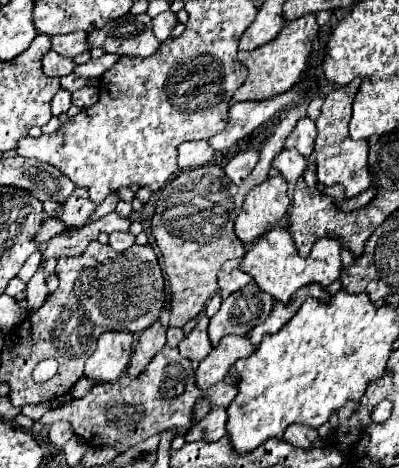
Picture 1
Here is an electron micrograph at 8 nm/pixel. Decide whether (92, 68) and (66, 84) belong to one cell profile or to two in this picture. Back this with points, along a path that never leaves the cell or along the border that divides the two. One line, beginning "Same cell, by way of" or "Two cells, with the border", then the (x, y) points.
Two cells, with the border (73, 73), (77, 76), (88, 79)

